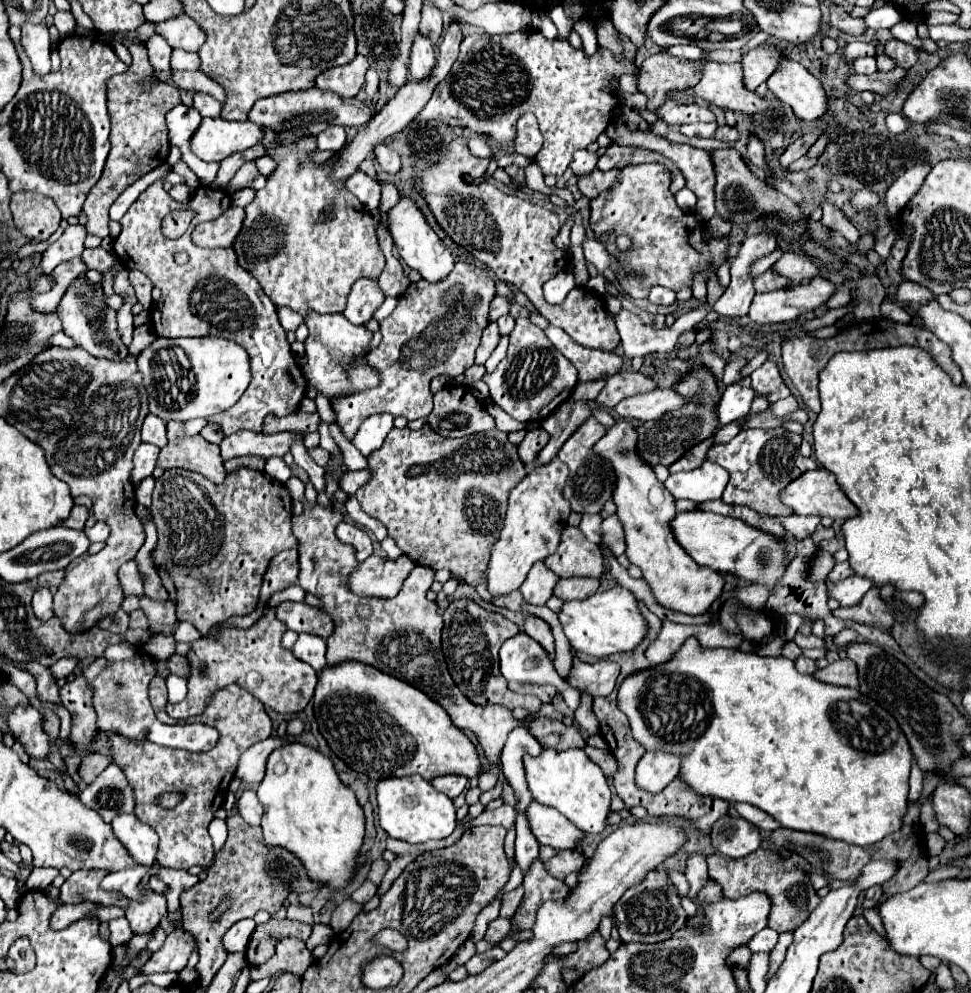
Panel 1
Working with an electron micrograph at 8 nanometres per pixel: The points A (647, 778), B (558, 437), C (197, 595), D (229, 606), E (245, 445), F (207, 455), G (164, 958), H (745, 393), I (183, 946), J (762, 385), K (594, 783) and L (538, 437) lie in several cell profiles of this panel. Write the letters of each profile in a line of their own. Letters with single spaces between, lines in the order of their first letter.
A
B
C D
E
F
G I
H
J
K
L

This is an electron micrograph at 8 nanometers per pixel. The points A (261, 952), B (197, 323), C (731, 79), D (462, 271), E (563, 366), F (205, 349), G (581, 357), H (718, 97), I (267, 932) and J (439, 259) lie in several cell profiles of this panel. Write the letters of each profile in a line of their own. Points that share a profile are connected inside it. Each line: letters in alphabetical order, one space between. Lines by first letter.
A I
B
C H
D
E
F
G
J

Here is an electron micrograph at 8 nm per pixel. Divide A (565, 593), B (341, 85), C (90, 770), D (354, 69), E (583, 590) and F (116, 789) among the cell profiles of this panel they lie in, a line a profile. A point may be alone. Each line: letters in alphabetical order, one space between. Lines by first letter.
A E
B D
C
F

